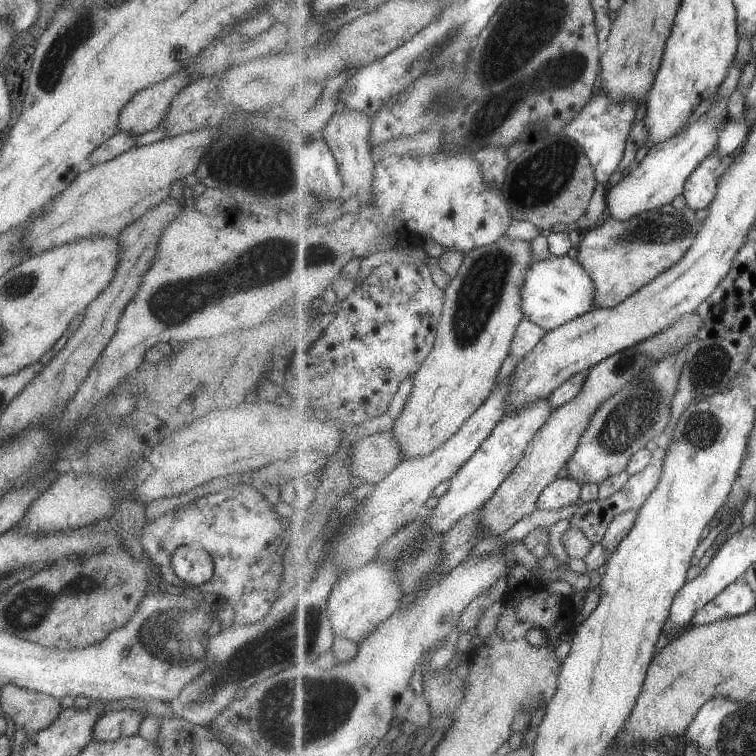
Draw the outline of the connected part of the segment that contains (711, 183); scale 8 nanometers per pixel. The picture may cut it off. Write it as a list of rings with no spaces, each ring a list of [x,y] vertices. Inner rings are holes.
[[[718,148],[713,155],[702,161],[685,184],[684,198],[693,210],[710,208],[718,196],[721,178],[734,162],[736,154],[723,157]]]

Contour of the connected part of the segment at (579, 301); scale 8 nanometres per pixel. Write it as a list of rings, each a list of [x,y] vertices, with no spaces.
[[[550,256],[548,260],[534,262],[522,285],[522,312],[525,313],[525,318],[530,319],[534,324],[540,325],[547,333],[578,317],[587,315],[596,308],[596,303],[598,303],[597,288],[593,277],[586,272],[586,269],[576,258],[571,260],[569,256]]]

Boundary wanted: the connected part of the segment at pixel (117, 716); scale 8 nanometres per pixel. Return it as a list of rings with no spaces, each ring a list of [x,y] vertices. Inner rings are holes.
[[[129,709],[105,712],[93,726],[92,739],[94,741],[115,741],[122,737],[136,735],[142,722],[138,712]]]

